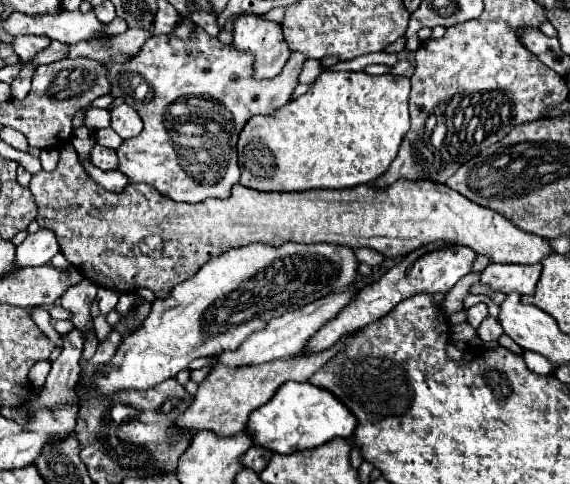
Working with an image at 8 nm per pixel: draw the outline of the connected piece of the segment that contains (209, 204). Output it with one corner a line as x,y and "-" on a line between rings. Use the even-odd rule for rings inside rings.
68,143
62,147
58,167
54,171
40,171
30,179
30,191
38,203
38,225
42,229
54,231
58,239
60,253
70,265
78,267
84,277
92,279
96,285
128,293
146,287
156,293
158,299
166,299
170,291
196,275
196,271
208,263
208,259
222,255
232,247
242,247
250,243
332,243
346,245
352,249
370,247
382,251
386,259
404,257
406,253
434,243
452,241
472,247
480,255
488,255
494,263
538,263
552,249
546,239
518,231
516,225
508,223
496,211
480,207
460,193
440,187
438,183
392,183
388,191
372,191
372,185
360,185
354,189
310,189
300,193
262,193
236,185
228,199
206,199
198,205
176,203
162,195
150,185
128,185
124,193
108,193
102,189
86,169
80,165
74,147

